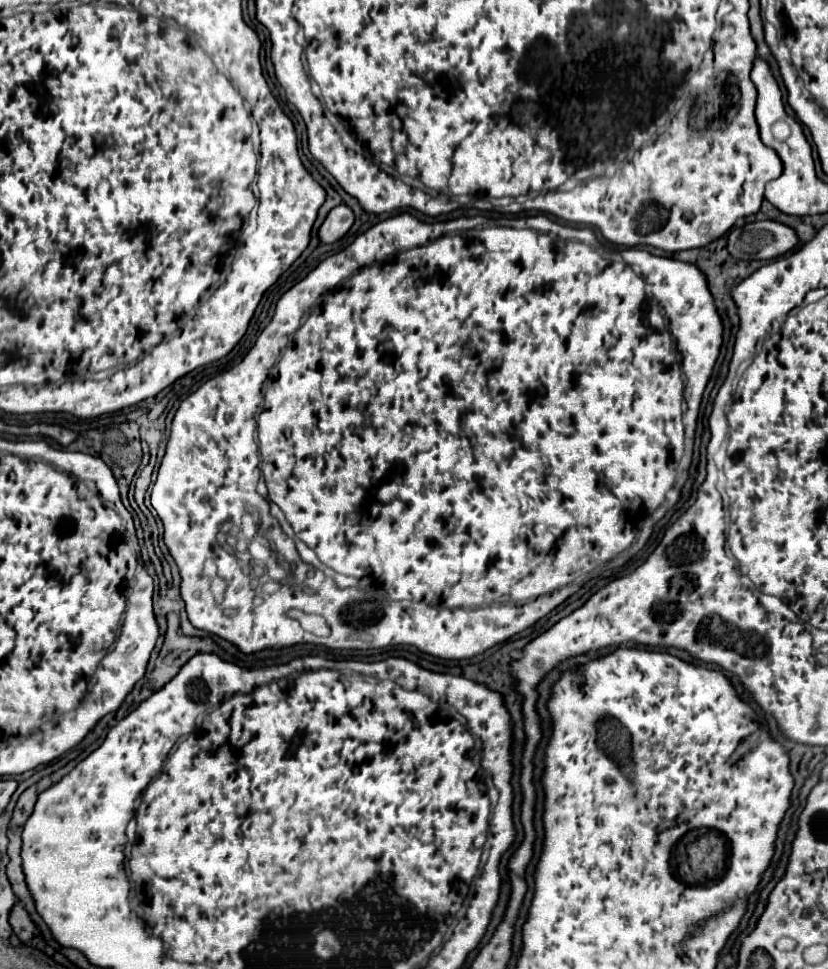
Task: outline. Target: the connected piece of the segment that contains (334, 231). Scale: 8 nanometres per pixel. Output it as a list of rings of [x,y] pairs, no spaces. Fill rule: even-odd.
[[[337,205],[335,209],[329,211],[327,219],[323,221],[321,229],[319,229],[319,237],[323,243],[333,243],[337,239],[341,239],[349,227],[353,225],[353,211],[347,205]]]

